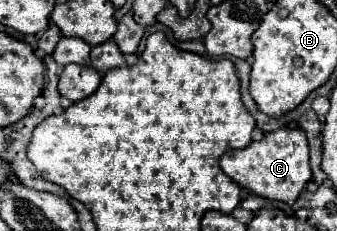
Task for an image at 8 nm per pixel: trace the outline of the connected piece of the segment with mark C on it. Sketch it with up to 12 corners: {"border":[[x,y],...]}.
{"border":[[280,127],[220,167],[292,205],[312,177],[304,131]]}

